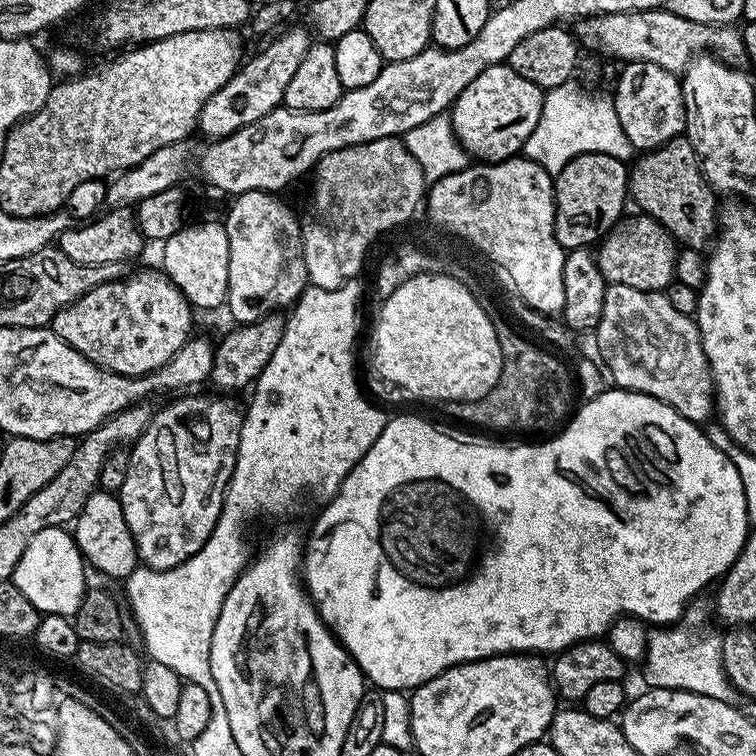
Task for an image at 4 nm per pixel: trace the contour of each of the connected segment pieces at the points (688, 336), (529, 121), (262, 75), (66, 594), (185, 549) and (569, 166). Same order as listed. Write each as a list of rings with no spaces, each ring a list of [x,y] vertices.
[[[608,284],[602,318],[594,330],[602,364],[610,368],[613,385],[625,392],[641,392],[678,410],[682,418],[703,425],[714,416],[712,371],[693,317],[670,306],[664,292],[634,290]]]
[[[507,63],[495,64],[453,102],[450,109],[452,129],[464,151],[469,157],[480,162],[499,162],[513,159],[523,149],[526,138],[534,134],[534,126],[538,126],[538,114],[542,114],[542,102],[545,89],[534,86],[522,78]]]
[[[307,27],[292,28],[281,34],[277,40],[272,40],[253,60],[245,59],[236,73],[216,91],[202,106],[198,121],[199,131],[205,132],[205,137],[221,140],[224,136],[234,134],[234,130],[242,130],[242,126],[250,126],[250,122],[258,122],[270,110],[281,107],[284,103],[286,86],[290,86],[290,78],[298,71],[302,58],[306,58],[306,50],[314,43],[314,36]]]
[[[67,527],[38,530],[38,534],[30,538],[30,546],[26,546],[26,554],[22,554],[11,583],[16,584],[30,602],[34,602],[41,614],[72,618],[86,591],[84,568],[86,561],[80,555],[75,535]]]
[[[196,394],[181,395],[179,398],[176,398],[181,398],[181,400],[176,400],[173,404],[166,405],[161,412],[159,412],[159,410],[153,411],[152,420],[146,426],[146,430],[136,439],[136,443],[131,445],[128,453],[130,470],[126,470],[126,482],[122,482],[122,490],[118,494],[124,521],[136,543],[136,555],[139,563],[143,565],[143,567],[153,568],[159,572],[186,562],[186,558],[190,558],[194,554],[198,554],[198,550],[202,550],[206,538],[210,538],[210,534],[216,525],[216,520],[220,516],[220,511],[224,505],[224,495],[228,489],[230,478],[234,474],[234,466],[238,458],[238,442],[242,434],[242,422],[244,421],[245,409],[241,407],[241,405],[239,408],[239,406],[231,400],[233,397],[228,394],[214,394],[216,396],[192,395]]]
[[[582,154],[578,158],[566,162],[563,170],[554,178],[554,195],[556,197],[554,234],[565,250],[595,245],[611,232],[616,223],[625,215],[624,203],[627,205],[630,200],[629,175],[629,165],[618,158],[610,158],[610,154]]]

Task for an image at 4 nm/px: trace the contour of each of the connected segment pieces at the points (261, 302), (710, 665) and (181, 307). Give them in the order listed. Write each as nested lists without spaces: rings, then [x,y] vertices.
[[[243,192],[231,202],[232,209],[222,223],[230,242],[230,282],[226,309],[237,325],[253,324],[264,315],[291,309],[310,281],[300,241],[300,220],[280,201],[279,195],[271,192]]]
[[[701,594],[688,601],[680,619],[684,626],[658,626],[649,631],[647,654],[640,666],[647,689],[678,689],[728,703],[737,699],[738,693],[733,690],[722,666],[723,635],[706,628],[709,618],[714,614],[713,601],[706,597]]]
[[[163,271],[136,272],[102,286],[62,309],[51,322],[52,333],[78,354],[107,372],[144,376],[158,370],[193,335],[194,309]]]

